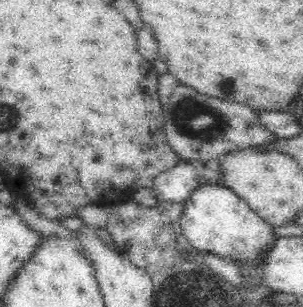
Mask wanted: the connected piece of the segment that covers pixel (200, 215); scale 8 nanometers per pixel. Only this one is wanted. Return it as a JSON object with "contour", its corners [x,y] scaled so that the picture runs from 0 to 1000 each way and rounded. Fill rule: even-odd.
{"contour":[[[657,586],[617,651],[604,655],[591,736],[634,808],[825,866],[861,853],[855,834],[888,808],[894,782],[911,769],[894,733],[828,684],[756,609],[680,586]]]}

